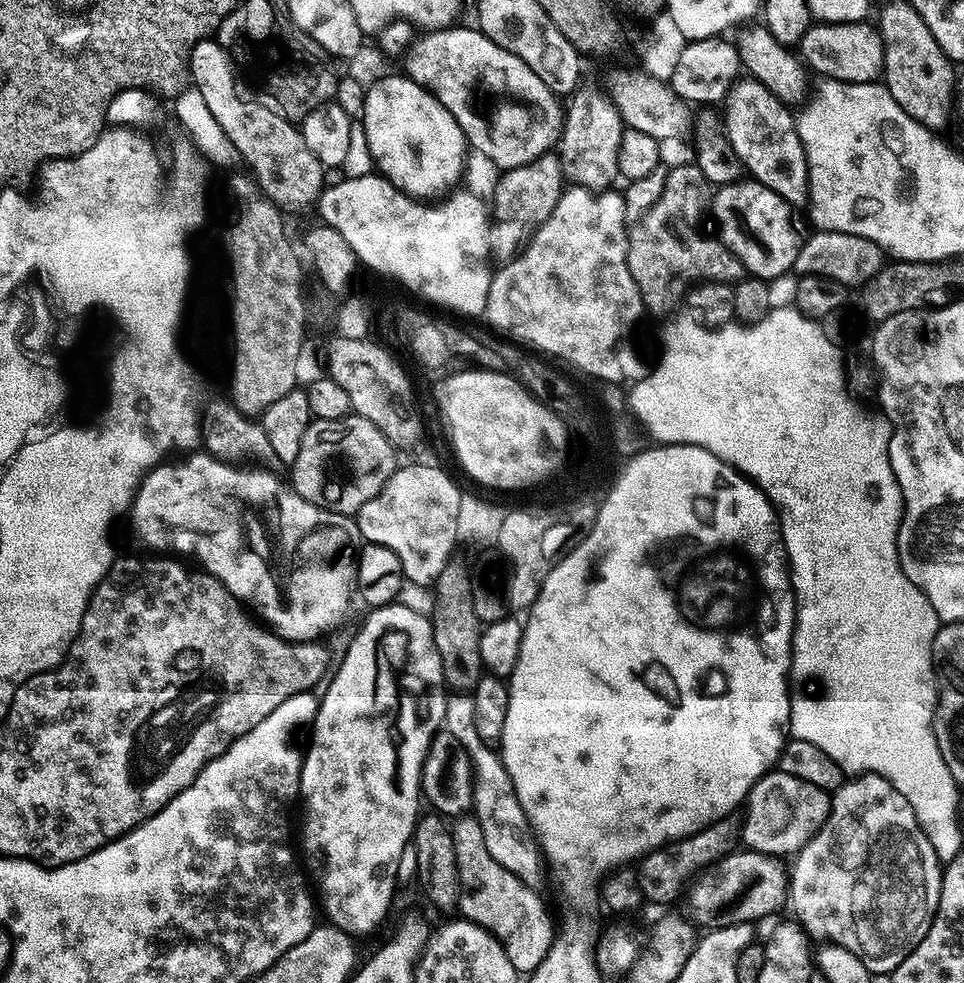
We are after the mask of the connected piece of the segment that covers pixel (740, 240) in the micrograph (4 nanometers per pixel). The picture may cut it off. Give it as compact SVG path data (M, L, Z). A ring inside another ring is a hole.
M739 178L732 184L715 189L710 200L710 216L711 212L713 218L716 219L715 235L720 243L732 251L734 258L738 258L738 262L742 262L745 273L749 277L769 282L793 271L795 259L798 258L802 243L802 236L796 233L796 224L792 221L792 215L794 215L792 205L785 202L778 194L774 194L774 190L762 186L754 179Z

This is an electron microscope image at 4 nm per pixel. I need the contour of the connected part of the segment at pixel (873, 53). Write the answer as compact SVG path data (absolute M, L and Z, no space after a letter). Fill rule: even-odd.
M869 21L852 23L817 23L808 28L798 45L807 67L823 79L869 84L877 81L884 69L884 43L879 29Z

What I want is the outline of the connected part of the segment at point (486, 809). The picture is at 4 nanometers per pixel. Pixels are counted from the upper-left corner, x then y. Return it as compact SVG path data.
M452 694L447 697L443 727L450 734L454 734L454 738L458 738L472 764L470 812L475 816L478 826L482 826L482 839L486 841L486 850L490 850L492 857L501 866L506 866L510 874L514 874L522 882L532 884L532 868L539 864L541 867L542 853L514 794L510 774L503 759L498 755L497 749L491 744L484 744L482 738L478 738L478 730L474 730L474 702L471 695Z

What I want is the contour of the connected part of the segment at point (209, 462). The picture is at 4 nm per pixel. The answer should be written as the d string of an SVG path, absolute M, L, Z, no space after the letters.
M204 450L185 456L188 457L185 460L178 461L177 464L168 464L169 462L157 464L140 484L140 489L137 490L130 509L132 528L136 531L137 538L146 547L156 548L152 550L160 554L169 552L179 554L181 557L193 556L197 560L195 563L203 571L209 572L214 578L218 578L218 582L222 582L222 586L226 586L226 590L230 590L230 594L234 594L236 600L239 600L241 604L251 609L271 631L275 632L277 636L281 636L283 640L291 640L298 644L307 644L309 642L319 641L321 638L324 638L320 636L334 631L343 622L344 615L348 612L348 603L351 602L352 596L354 600L353 581L356 579L356 557L358 555L358 543L356 544L358 533L355 519L351 515L342 512L331 512L330 510L319 508L310 502L306 502L297 492L289 490L285 486L285 483L283 486L274 475L268 472L259 472L261 470L259 467L235 466L233 463L224 463L208 455Z

